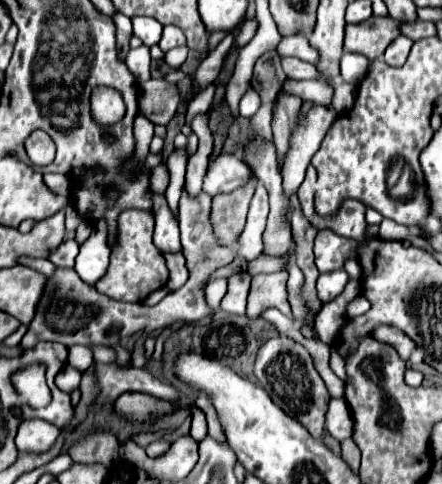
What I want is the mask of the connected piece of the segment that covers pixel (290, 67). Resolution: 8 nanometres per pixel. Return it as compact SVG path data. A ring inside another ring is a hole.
M286 57L286 59L282 59L282 69L284 69L284 73L286 73L288 79L296 79L296 81L300 81L300 79L320 81L320 77L322 77L322 75L316 71L314 65L304 63L304 61L296 59L296 57Z

